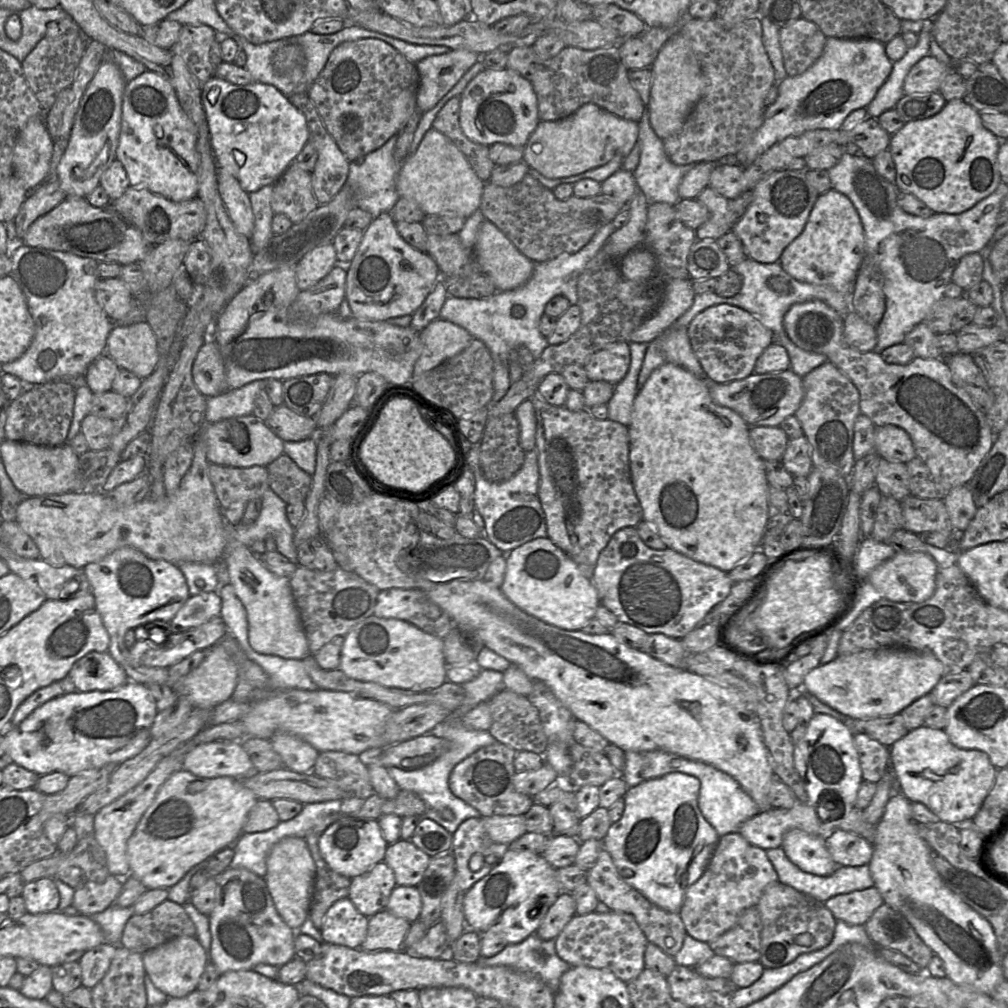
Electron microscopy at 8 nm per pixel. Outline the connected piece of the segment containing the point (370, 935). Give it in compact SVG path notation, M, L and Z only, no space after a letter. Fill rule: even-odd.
M384 909L369 918L367 936L360 949L367 952L401 951L410 927L410 922Z

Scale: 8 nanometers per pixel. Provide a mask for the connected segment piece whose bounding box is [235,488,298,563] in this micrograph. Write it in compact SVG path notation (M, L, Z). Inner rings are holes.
M270 488L262 496L262 508L257 520L251 524L240 523L235 537L245 546L250 547L256 541L272 537L277 552L289 561L297 563L298 552L294 544L294 530L286 515L287 504Z

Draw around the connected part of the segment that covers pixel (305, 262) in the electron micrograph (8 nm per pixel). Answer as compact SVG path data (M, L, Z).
M332 243L318 246L308 252L295 267L296 282L300 291L315 286L336 266L336 250Z

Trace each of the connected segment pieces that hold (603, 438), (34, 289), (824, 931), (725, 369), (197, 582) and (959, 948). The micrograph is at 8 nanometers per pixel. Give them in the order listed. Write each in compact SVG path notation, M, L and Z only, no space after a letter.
M538 390L528 400L533 404L536 416L535 441L539 468L538 494L546 518L547 537L575 562L586 578L592 580L598 556L607 546L612 535L625 527L636 527L643 520L643 509L636 496L630 474L630 437L628 426L609 419L596 419L589 412L589 409L575 412L568 410L565 406L557 407L551 405L544 400Z
M20 244L9 251L12 258L10 276L19 284L35 324L34 338L26 352L18 359L1 365L3 373L19 378L25 385L39 385L61 378L85 376L87 367L97 357L106 353L107 338L114 323L95 298L95 284L99 280L99 262L63 251L49 250Z
M779 880L765 888L755 906L761 916L761 955L764 968L779 968L803 953L826 947L833 939L836 919L825 904Z
M725 303L697 314L688 326L688 336L705 377L716 383L730 383L753 374L756 360L775 341L773 332L758 317Z
M185 562L178 565L183 573L190 596L218 591L216 566L205 563Z
M901 792L895 793L876 824L873 855L868 864L874 887L880 892L884 904L900 912L922 941L941 958L947 978L959 986L990 995L991 991L1005 980L1002 968L1004 955L998 950L993 928L944 883L934 868L928 843L918 834L918 823L912 819L911 805L912 802Z

